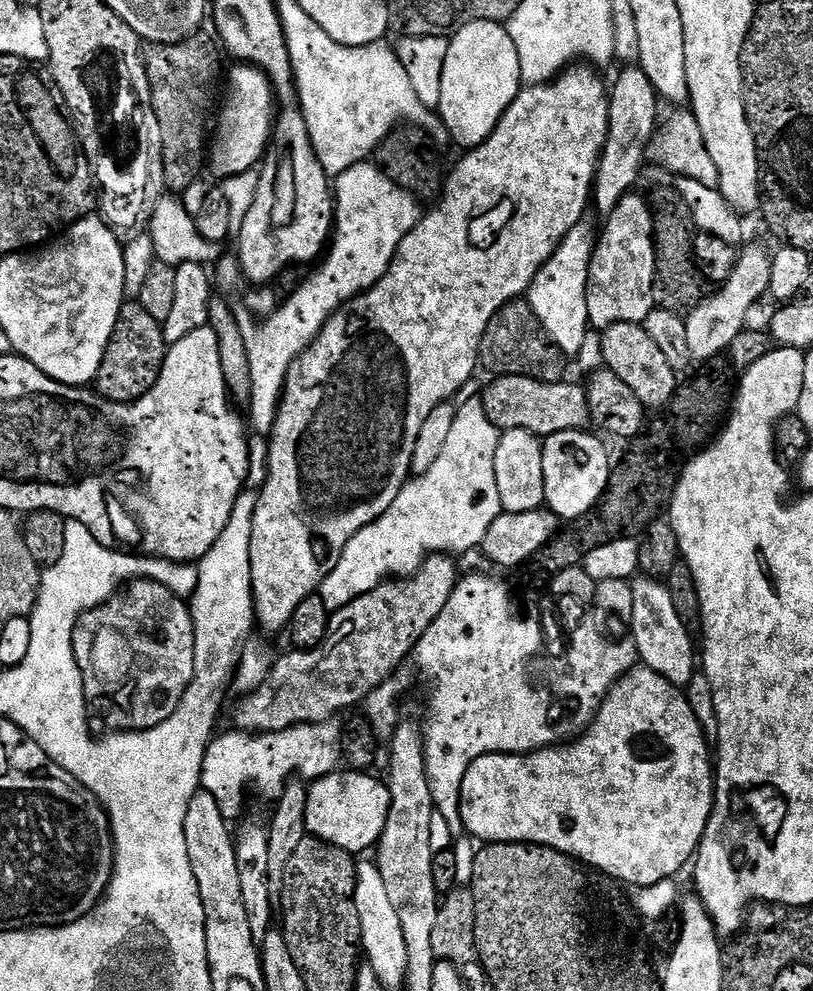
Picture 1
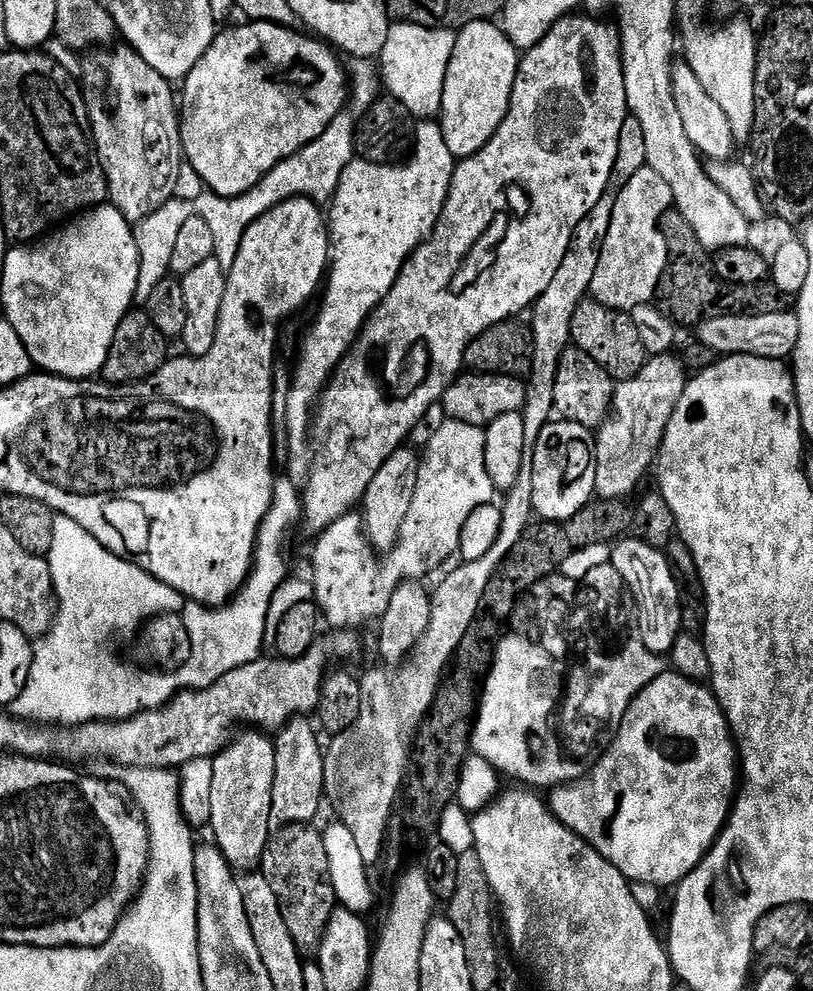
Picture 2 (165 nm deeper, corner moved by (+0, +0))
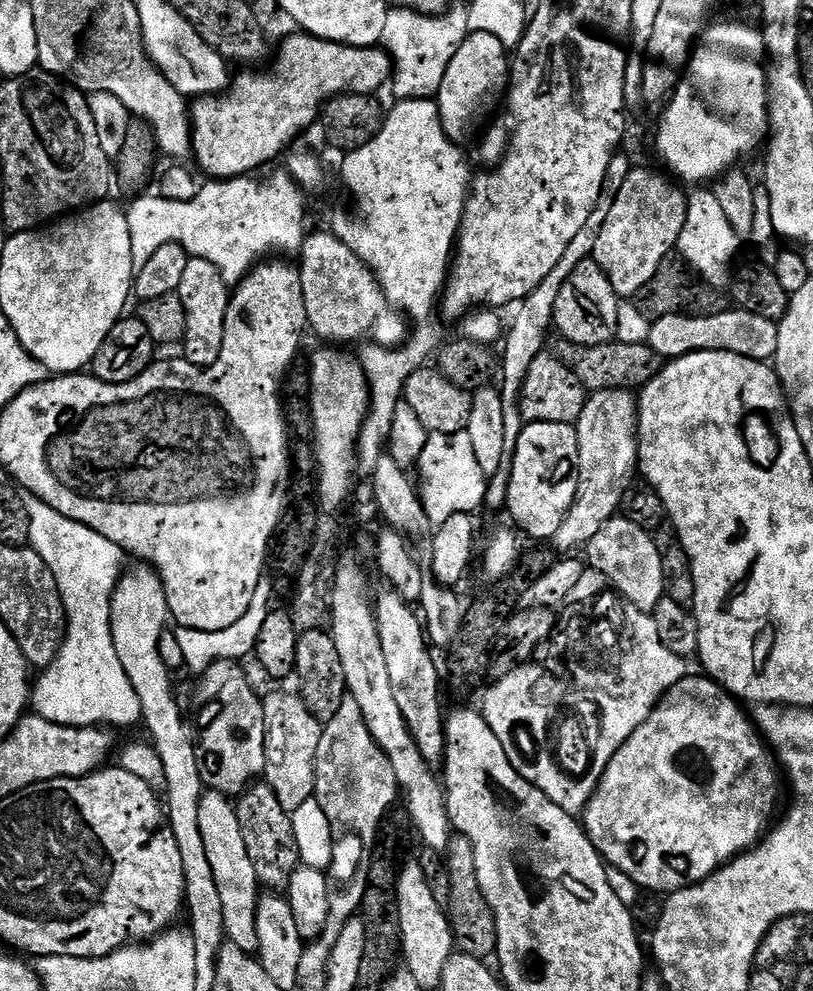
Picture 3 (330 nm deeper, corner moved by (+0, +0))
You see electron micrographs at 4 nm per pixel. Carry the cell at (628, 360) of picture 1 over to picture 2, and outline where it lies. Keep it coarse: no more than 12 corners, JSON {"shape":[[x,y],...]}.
{"shape":[[591,298],[574,312],[571,343],[613,381],[644,369],[631,315]]}

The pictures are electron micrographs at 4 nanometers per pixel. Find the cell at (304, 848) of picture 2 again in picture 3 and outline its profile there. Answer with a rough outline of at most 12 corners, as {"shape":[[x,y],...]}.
{"shape":[[266,782],[236,804],[246,852],[268,890],[300,864],[292,817]]}

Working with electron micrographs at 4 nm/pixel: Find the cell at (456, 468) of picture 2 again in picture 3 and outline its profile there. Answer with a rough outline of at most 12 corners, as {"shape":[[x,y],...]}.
{"shape":[[468,431],[431,433],[418,492],[433,522],[485,507]]}

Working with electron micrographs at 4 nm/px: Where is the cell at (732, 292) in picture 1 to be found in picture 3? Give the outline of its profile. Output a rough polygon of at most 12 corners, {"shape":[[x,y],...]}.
{"shape":[[592,392],[574,425],[576,500],[554,537],[583,549],[638,472],[638,400]]}

